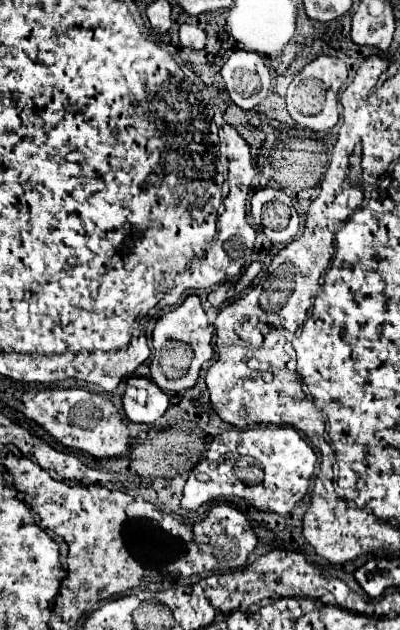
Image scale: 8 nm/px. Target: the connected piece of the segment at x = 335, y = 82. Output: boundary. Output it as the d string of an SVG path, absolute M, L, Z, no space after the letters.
M321 55L313 59L309 65L305 65L295 79L291 81L287 89L287 109L295 123L309 127L313 131L325 131L335 127L339 120L337 113L337 99L339 99L339 89L347 81L347 67L341 59L331 57L331 55Z

